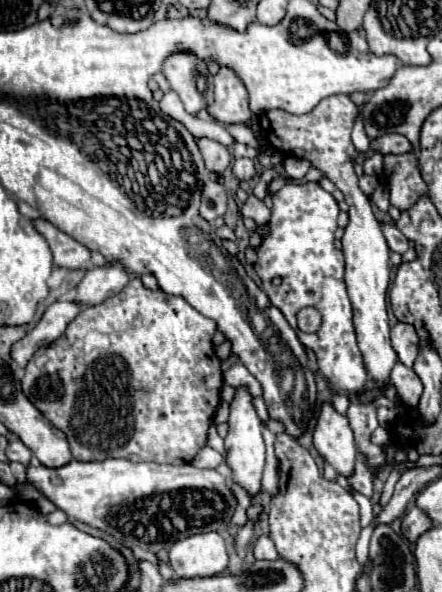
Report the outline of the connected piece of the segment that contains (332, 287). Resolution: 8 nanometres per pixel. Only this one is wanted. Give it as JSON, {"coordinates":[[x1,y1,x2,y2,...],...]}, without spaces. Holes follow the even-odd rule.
{"coordinates":[[309,182,305,186,283,186,273,196,273,210,269,220,271,234,261,242,255,272,263,280,263,290,267,292,269,300,283,312,291,328,297,332,301,344,315,352,319,370,329,380,331,388,341,392,361,392,369,376,355,340,351,302,347,298,343,280,343,252,335,250,333,246,337,214,339,206,335,198,321,190,317,182],[275,276,281,278,279,286,271,286],[305,306,317,308,323,316,323,324,315,334,305,334,297,328,295,314]]}

